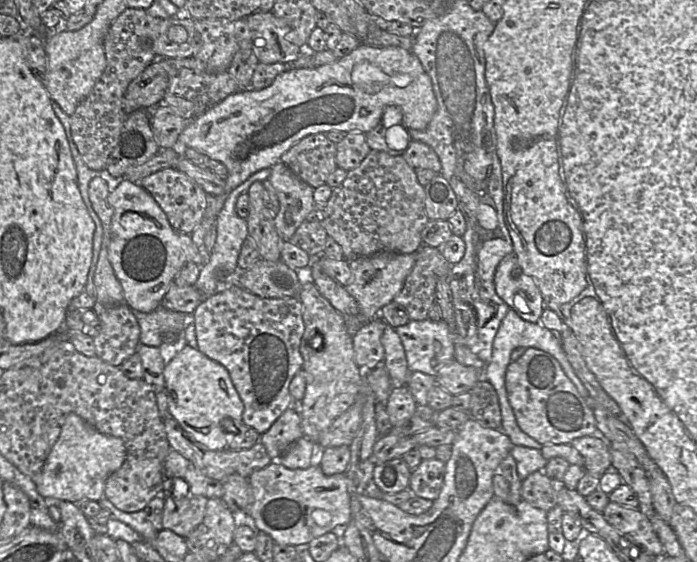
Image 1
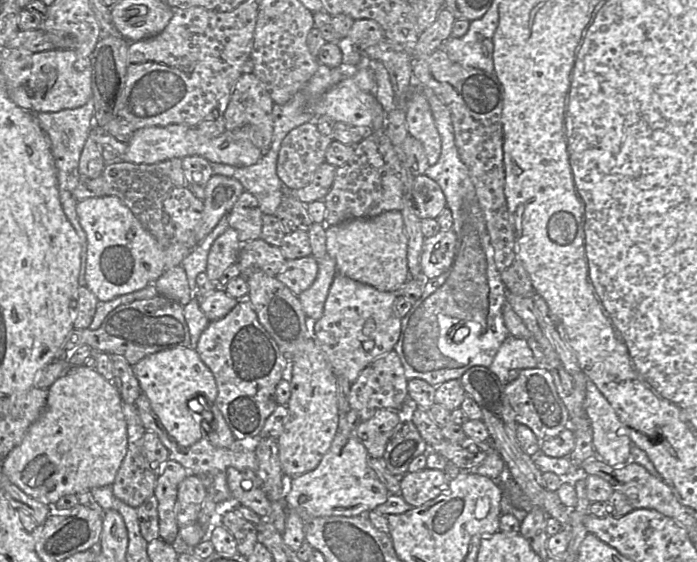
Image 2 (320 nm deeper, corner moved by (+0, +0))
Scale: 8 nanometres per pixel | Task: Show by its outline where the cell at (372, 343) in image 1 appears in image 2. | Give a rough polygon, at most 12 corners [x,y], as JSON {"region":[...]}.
{"region":[[336,273],[310,334],[351,384],[401,332],[396,293]]}

